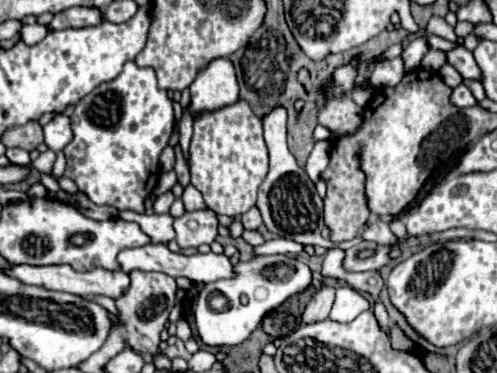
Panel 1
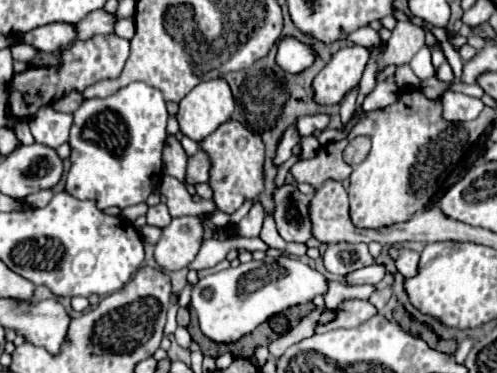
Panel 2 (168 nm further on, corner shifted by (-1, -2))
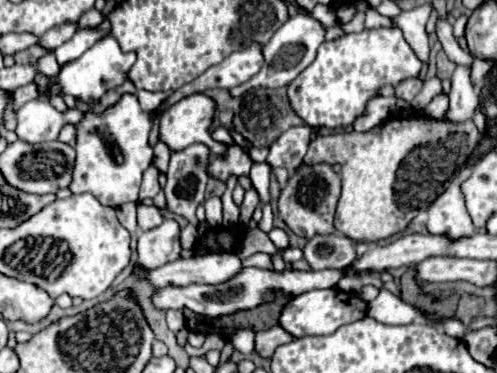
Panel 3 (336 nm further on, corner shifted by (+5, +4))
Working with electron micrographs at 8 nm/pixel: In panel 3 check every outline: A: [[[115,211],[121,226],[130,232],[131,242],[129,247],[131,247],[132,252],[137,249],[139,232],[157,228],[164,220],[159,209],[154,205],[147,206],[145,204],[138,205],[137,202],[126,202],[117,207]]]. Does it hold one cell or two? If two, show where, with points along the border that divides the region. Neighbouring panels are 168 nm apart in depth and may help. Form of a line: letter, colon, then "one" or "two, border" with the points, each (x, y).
A: two, border (139, 205), (136, 208), (136, 224), (139, 231)

